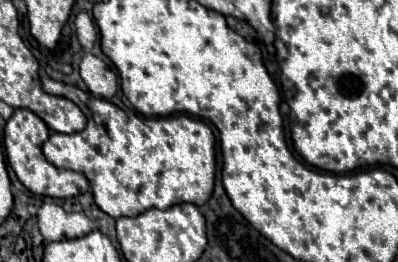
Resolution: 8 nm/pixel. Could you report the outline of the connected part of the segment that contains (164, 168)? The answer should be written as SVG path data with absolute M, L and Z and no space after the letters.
M42 75L42 87L50 95L60 95L74 101L88 119L86 129L80 133L72 135L52 133L44 143L44 155L52 165L60 169L72 169L84 173L92 185L94 201L104 213L116 219L122 215L128 217L140 215L148 207L168 209L176 203L194 203L200 207L210 199L214 191L214 173L216 173L216 139L206 123L192 119L188 115L171 115L158 119L146 119L135 114L128 117L126 112L116 107L114 103L94 97L92 93L82 91L74 85L54 81L46 75Z

